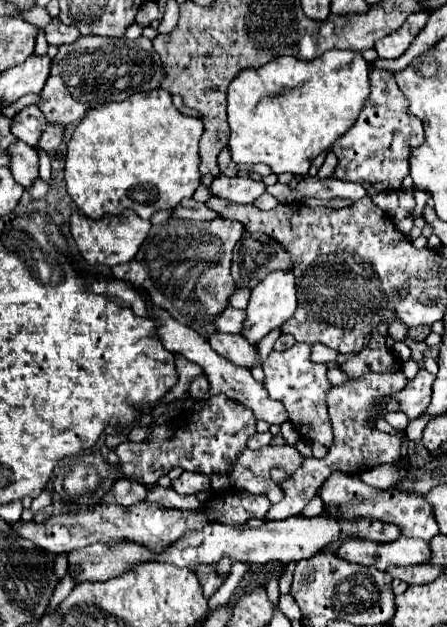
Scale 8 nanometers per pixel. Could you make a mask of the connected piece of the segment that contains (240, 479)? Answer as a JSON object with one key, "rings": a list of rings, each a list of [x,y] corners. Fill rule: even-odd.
{"rings":[[[267,445],[263,449],[243,449],[243,453],[239,453],[229,479],[233,483],[233,487],[243,489],[247,493],[263,493],[269,497],[271,503],[279,503],[283,497],[283,489],[273,483],[273,479],[269,477],[269,471],[273,467],[281,467],[287,473],[293,473],[295,469],[299,469],[303,457],[295,447],[289,445]]]}

